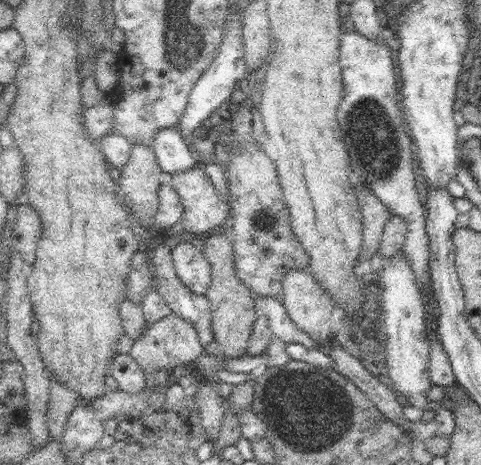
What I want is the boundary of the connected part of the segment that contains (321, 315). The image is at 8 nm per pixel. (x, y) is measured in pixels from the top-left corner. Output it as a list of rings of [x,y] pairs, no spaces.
[[[307,268],[287,272],[283,276],[283,288],[281,290],[283,290],[281,302],[283,302],[283,308],[289,314],[291,322],[299,330],[303,330],[313,342],[319,342],[321,346],[331,344],[329,342],[329,334],[331,334],[331,330],[329,330],[329,316],[331,316],[331,310],[335,308],[333,306],[333,298],[327,296],[327,292],[323,292],[323,288],[317,286],[317,282],[307,272]]]

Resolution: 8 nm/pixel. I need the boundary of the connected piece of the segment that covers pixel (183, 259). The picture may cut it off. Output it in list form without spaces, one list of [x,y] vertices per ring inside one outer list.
[[[179,242],[171,250],[171,264],[173,264],[175,276],[179,278],[179,282],[183,282],[191,292],[207,294],[207,288],[211,284],[211,266],[207,264],[207,256],[205,256],[203,246],[191,246],[189,242]]]

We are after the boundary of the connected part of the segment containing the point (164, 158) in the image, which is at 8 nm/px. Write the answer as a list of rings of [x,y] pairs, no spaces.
[[[165,128],[155,134],[153,154],[155,154],[159,170],[169,176],[185,174],[199,160],[193,146],[183,140],[183,136],[181,136],[181,132],[177,132],[177,128]]]

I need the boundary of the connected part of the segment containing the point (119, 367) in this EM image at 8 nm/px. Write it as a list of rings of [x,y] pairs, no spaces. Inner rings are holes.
[[[129,354],[113,356],[113,362],[109,366],[109,376],[117,382],[117,388],[127,394],[139,394],[147,388],[141,366]]]

